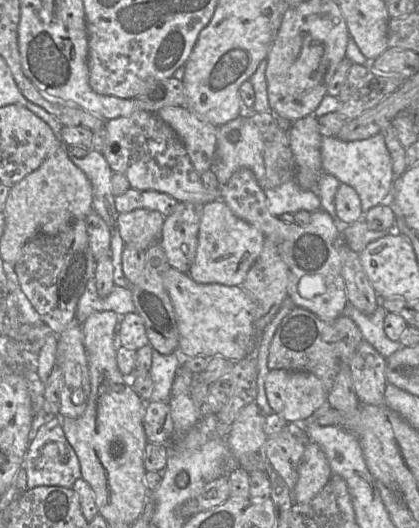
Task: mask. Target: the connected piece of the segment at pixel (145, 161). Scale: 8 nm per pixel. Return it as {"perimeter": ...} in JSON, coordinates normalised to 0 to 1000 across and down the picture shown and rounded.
{"perimeter":[[[327,208],[310,220],[253,227],[248,242],[255,267],[243,292],[270,326],[303,337],[310,354],[389,364],[425,383],[489,386],[525,377],[525,354],[496,358],[484,348],[437,269],[372,214]]]}

